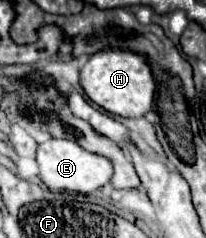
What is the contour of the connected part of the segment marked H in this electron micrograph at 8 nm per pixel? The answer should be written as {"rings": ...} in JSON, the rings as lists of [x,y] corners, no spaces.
{"rings":[[[107,49],[93,53],[81,69],[81,85],[87,97],[105,111],[121,117],[143,117],[153,107],[155,77],[147,59],[133,51]]]}

